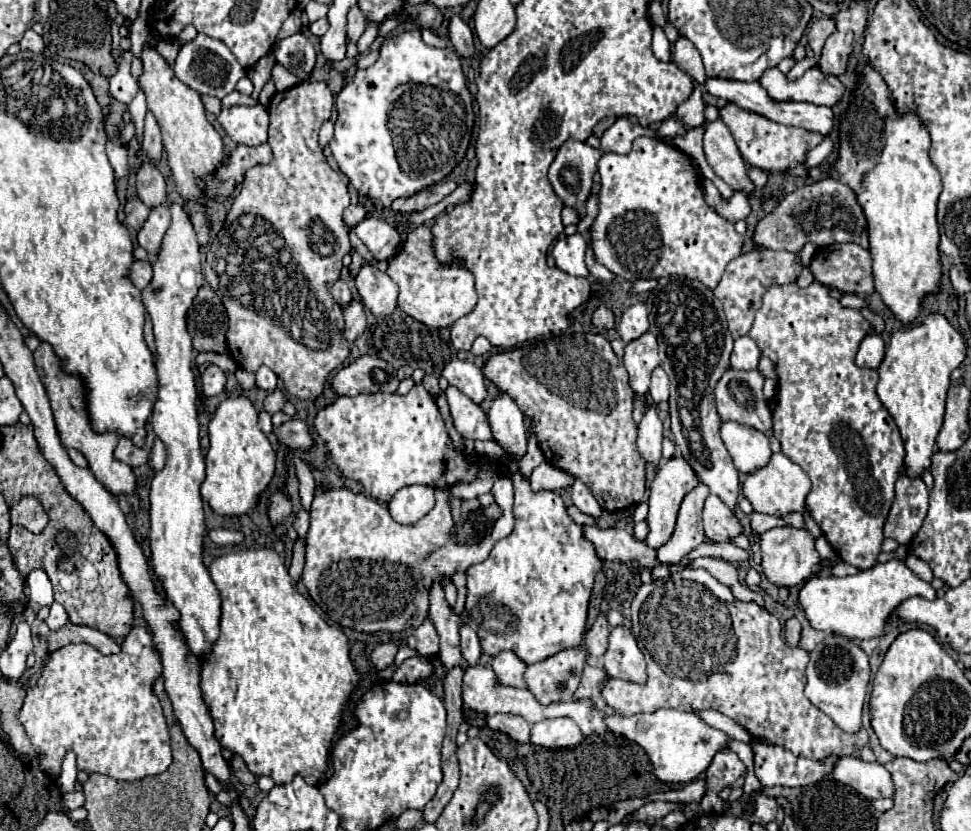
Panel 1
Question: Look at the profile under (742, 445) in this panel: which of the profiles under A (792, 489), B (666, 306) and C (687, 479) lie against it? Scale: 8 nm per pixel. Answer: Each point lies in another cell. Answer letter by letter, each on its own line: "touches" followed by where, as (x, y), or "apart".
A: touches (758, 468)
B: touches (728, 451)
C: apart

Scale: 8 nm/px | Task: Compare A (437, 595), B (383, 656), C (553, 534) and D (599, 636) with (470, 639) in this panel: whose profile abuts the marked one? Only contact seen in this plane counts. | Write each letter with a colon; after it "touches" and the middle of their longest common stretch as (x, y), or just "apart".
A: touches (459, 645)
B: apart
C: touches (476, 634)
D: apart

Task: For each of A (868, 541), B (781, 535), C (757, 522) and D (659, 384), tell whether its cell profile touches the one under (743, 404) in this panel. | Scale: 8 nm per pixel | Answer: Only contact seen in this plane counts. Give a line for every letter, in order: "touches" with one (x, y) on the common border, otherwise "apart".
A: touches (771, 422)
B: apart
C: apart
D: apart

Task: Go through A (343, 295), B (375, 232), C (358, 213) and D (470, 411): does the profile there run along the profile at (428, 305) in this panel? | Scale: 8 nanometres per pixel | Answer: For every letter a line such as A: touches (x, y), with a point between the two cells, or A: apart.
A: apart
B: touches (397, 252)
C: apart
D: apart

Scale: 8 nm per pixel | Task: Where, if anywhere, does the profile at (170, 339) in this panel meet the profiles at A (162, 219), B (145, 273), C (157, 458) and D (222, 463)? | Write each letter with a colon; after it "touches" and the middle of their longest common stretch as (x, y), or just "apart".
A: touches (165, 232)
B: touches (152, 276)
C: touches (165, 452)
D: touches (203, 480)

